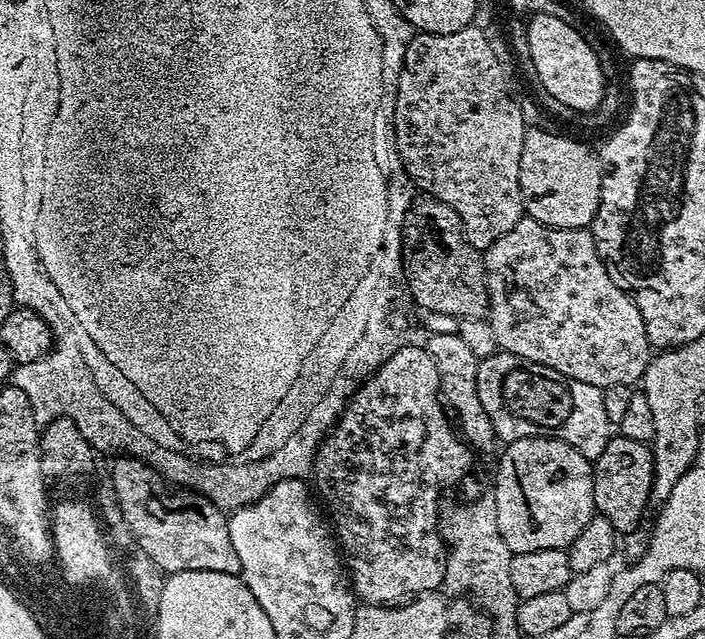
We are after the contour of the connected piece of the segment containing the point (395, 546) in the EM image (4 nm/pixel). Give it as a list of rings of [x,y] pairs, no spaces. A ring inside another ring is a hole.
[[[408,342],[390,354],[388,361],[353,392],[329,432],[332,433],[324,441],[321,439],[315,445],[310,476],[316,479],[315,495],[342,549],[350,573],[350,587],[357,601],[364,606],[384,606],[417,594],[435,593],[444,582],[446,555],[446,545],[438,531],[436,503],[443,488],[460,484],[467,478],[474,452],[450,423],[440,395],[440,375],[427,347],[420,345],[419,348]]]

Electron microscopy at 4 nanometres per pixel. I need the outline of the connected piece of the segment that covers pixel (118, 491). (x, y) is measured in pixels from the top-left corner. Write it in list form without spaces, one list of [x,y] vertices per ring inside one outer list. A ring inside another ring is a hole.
[[[131,454],[121,455],[121,460],[112,464],[112,496],[115,503],[120,503],[120,516],[124,519],[126,527],[132,531],[136,539],[135,546],[141,553],[149,555],[161,573],[174,572],[217,572],[240,576],[240,563],[238,553],[234,550],[234,542],[230,542],[230,526],[225,509],[213,504],[207,495],[197,494],[192,490],[173,490],[159,476],[153,465]]]

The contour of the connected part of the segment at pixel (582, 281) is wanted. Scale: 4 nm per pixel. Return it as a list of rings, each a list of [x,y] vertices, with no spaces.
[[[523,215],[513,228],[506,230],[498,242],[494,242],[483,253],[485,282],[489,292],[489,310],[487,321],[492,326],[496,347],[501,352],[509,352],[523,360],[535,364],[547,364],[549,368],[558,370],[566,378],[574,378],[578,382],[586,382],[590,386],[605,388],[606,386],[635,385],[643,381],[644,371],[648,368],[648,361],[654,355],[654,349],[646,338],[646,322],[642,322],[642,314],[638,314],[638,306],[618,286],[614,286],[614,278],[606,270],[604,260],[598,254],[596,243],[588,228],[551,228],[538,222],[530,215]]]

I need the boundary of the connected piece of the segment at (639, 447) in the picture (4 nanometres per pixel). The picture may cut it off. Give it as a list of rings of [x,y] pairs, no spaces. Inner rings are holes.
[[[619,434],[613,435],[606,450],[602,450],[602,454],[592,464],[592,489],[596,512],[610,518],[610,526],[614,526],[617,534],[634,531],[652,500],[653,482],[654,458],[651,447]]]

